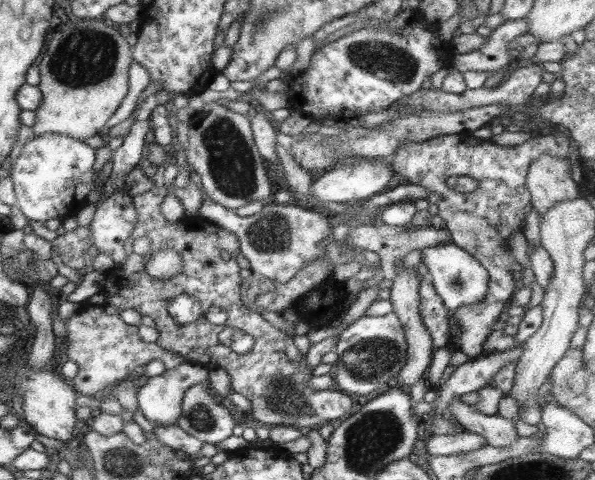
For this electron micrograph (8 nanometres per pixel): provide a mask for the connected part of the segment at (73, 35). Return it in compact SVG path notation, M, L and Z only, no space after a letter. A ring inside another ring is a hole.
M81 19L69 21L59 27L51 37L45 55L37 64L40 69L40 82L36 85L42 93L41 106L35 111L37 117L32 130L35 136L45 133L65 134L73 139L84 141L88 137L99 135L107 121L119 109L129 89L129 66L135 64L131 45L121 35L117 26L103 19Z

